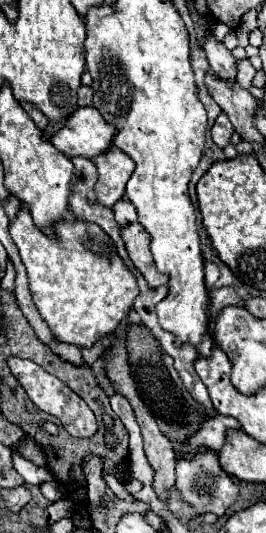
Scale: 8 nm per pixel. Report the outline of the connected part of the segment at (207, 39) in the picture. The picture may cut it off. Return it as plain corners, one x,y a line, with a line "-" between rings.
206,32
204,36
204,52
206,52
206,58
212,66
212,70
224,78
224,80
234,80
236,78
236,58
230,54
230,50
218,42
214,38
212,32

